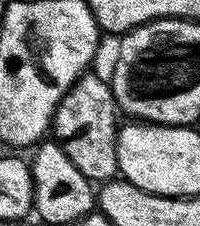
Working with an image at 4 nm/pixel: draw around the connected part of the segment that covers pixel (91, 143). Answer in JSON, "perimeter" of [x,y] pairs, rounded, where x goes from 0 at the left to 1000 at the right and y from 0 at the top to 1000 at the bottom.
{"perimeter":[[[425,327],[310,434],[280,473],[280,513],[250,571],[275,633],[310,646],[330,699],[410,752],[435,796],[515,805],[575,796],[590,779],[590,681],[580,677],[580,593],[590,580],[590,482],[560,412],[555,367],[500,336]]]}

